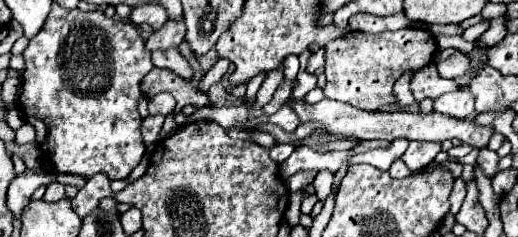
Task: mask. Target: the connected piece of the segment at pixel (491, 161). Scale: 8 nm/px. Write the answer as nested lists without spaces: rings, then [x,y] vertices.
[[[480,149],[478,159],[476,159],[476,163],[480,165],[480,169],[482,169],[482,171],[486,173],[486,177],[490,177],[490,179],[496,175],[498,161],[500,161],[498,153],[496,153],[496,151],[490,151],[490,149]]]

